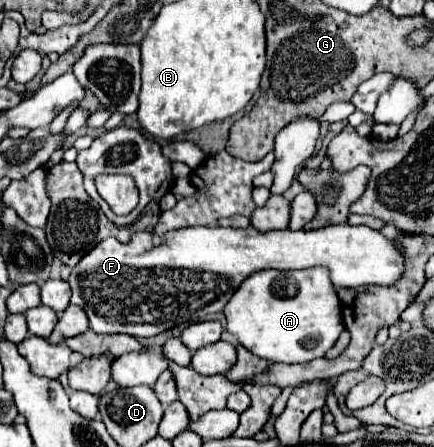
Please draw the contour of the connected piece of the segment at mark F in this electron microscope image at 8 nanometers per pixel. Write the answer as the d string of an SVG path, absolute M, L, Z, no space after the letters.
M331 224L319 230L271 230L271 232L259 232L257 228L249 226L249 228L221 228L221 226L191 226L191 228L179 228L179 230L171 230L167 232L167 236L157 236L153 232L135 232L135 236L129 242L119 242L117 238L105 238L103 242L99 242L93 250L89 250L79 264L73 268L71 276L69 276L69 284L73 290L71 296L71 304L79 304L91 324L91 330L101 332L101 334L129 334L133 338L151 338L157 336L165 330L171 330L183 322L199 322L205 320L207 314L219 312L227 300L231 298L231 294L239 288L239 284L253 272L263 270L263 268L277 268L277 270L301 270L301 268L311 268L311 266L327 266L331 272L331 282L337 288L355 288L355 286L363 286L363 284L393 284L401 272L403 272L403 258L399 248L395 246L393 240L387 240L385 236L381 236L377 230L371 230L367 226L349 226L349 224Z

